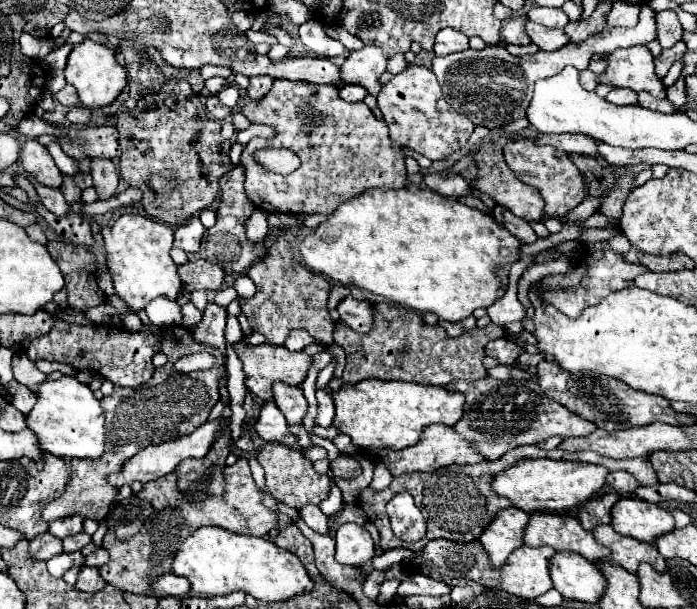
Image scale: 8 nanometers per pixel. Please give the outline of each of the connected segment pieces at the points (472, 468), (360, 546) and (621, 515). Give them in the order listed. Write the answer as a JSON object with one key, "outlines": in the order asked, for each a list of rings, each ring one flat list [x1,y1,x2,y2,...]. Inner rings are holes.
{"outlines":[[[522,446,522,448,514,448,514,452,508,452,506,456,490,462,478,462,478,464,452,464,452,466,444,466,440,470,434,472,406,472,400,476,394,476,392,484,384,490,372,490,370,486,364,488,358,496,362,510,366,512,368,520,378,528,380,532,380,548,382,550,390,550,390,548,410,548,416,550,422,548,422,542,416,544,402,544,390,530,390,522,388,522,388,514,386,514,386,504,392,496,396,496,398,492,410,492,416,500,416,504,420,506,420,510,424,512,424,518,428,522,428,532,426,532,426,544,430,540,436,538,444,538,444,540,452,540,452,542,472,542,478,540,480,534,486,530,486,526,490,526,490,522,496,518,496,514,504,508,514,506,510,500,506,500,504,496,498,496,492,490,492,480,498,472,514,466,518,460,522,458,564,458,570,460,570,452,562,450,562,448,554,448,554,450,540,450,536,446],[424,488,426,488,426,500,424,500]],[[342,524,336,530,336,560,348,566,362,566,374,556,374,542,360,524]],[[620,498,612,508,612,526,622,536,654,544,658,536,674,530,674,518,668,510,652,502,640,498]]]}

